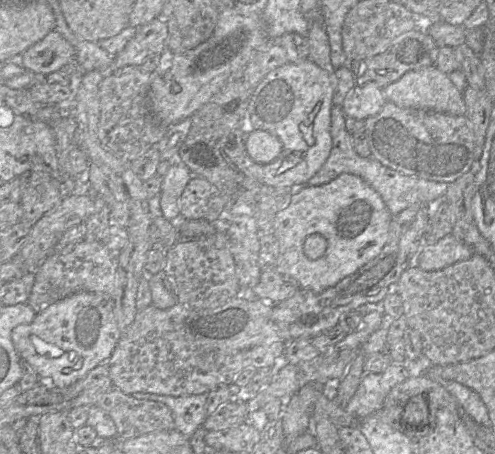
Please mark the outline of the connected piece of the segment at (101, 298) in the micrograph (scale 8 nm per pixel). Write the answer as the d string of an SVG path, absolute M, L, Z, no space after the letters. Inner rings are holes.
M76 293L43 309L32 323L16 326L11 339L20 358L38 375L39 383L66 388L109 360L121 337L113 310L114 301L105 294Z

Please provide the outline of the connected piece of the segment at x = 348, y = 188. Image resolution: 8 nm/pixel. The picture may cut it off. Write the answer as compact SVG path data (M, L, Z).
M345 173L326 184L292 187L295 192L289 204L278 212L274 221L273 234L280 251L274 271L293 278L301 289L321 293L335 286L374 259L387 244L393 216L378 192L360 177Z

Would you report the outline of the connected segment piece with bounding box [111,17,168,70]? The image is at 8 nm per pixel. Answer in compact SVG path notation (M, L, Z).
M162 17L138 27L125 48L115 55L111 70L130 65L140 66L151 54L166 53L167 39L168 24Z

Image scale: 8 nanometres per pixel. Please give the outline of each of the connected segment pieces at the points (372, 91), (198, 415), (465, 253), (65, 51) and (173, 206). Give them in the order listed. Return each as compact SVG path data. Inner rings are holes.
M370 81L362 86L356 85L343 100L341 109L346 117L366 120L378 114L386 101L383 88Z
M138 392L132 396L138 400L151 400L165 404L172 412L175 429L187 437L202 427L208 417L206 413L208 393L175 397Z
M446 235L433 245L422 247L417 256L417 267L424 271L437 271L460 261L468 260L474 254L471 247Z
M56 29L29 47L23 54L23 67L48 75L76 60L76 50Z
M178 160L164 176L160 193L160 208L162 216L168 221L182 223L179 201L184 189L192 178L193 175L189 168Z

